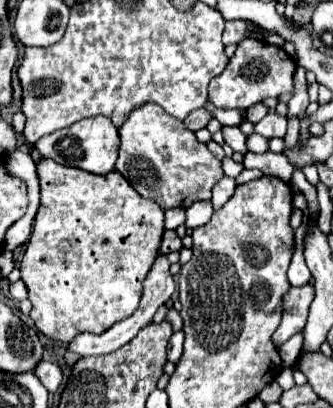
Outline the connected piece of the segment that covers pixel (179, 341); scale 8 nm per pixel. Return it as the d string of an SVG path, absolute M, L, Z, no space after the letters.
M175 331L175 335L169 341L169 351L167 351L167 357L169 357L171 363L177 363L179 355L183 353L183 341L185 341L183 331Z

